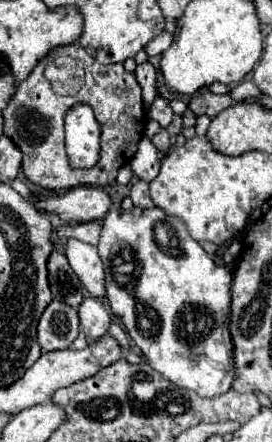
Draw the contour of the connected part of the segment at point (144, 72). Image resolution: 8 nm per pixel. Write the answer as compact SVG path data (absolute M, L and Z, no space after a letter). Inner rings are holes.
M143 62L135 70L135 78L141 84L143 90L143 102L145 106L151 106L151 102L157 96L157 70L153 68L151 62Z

